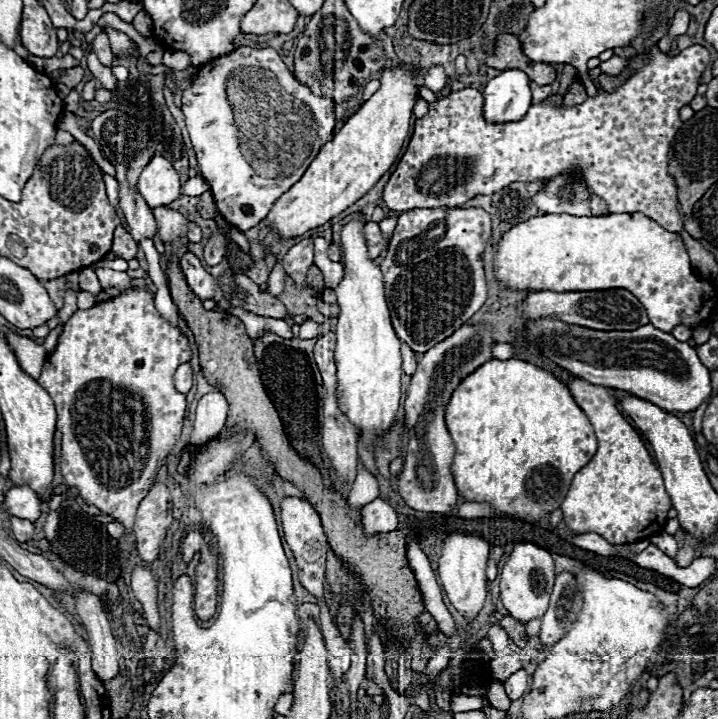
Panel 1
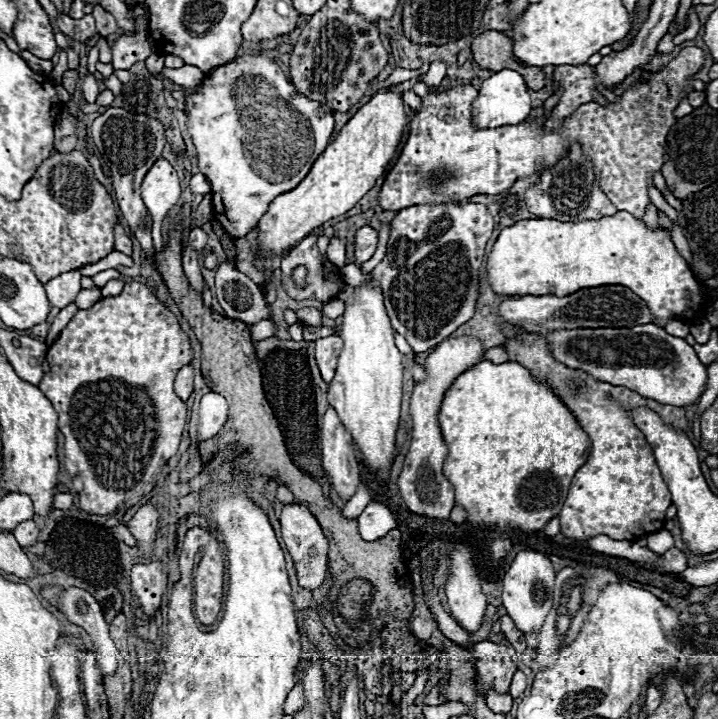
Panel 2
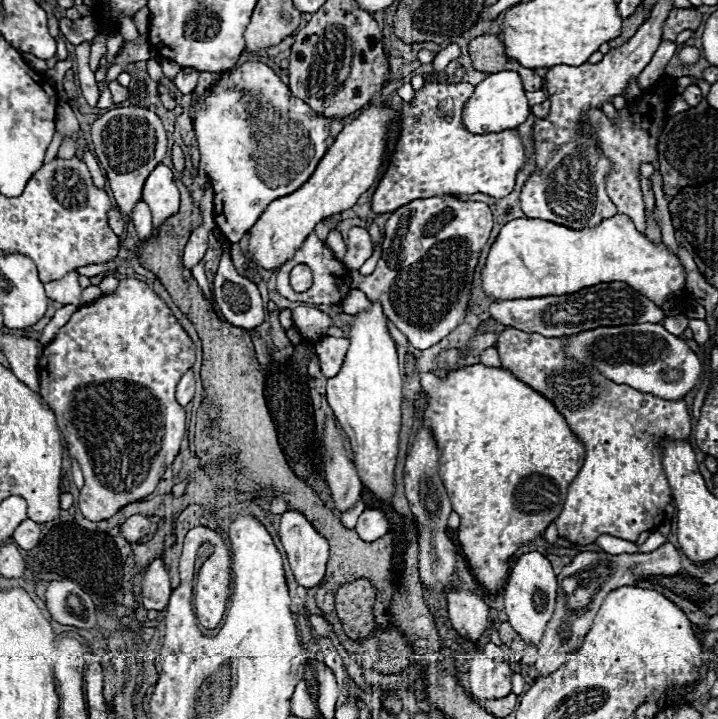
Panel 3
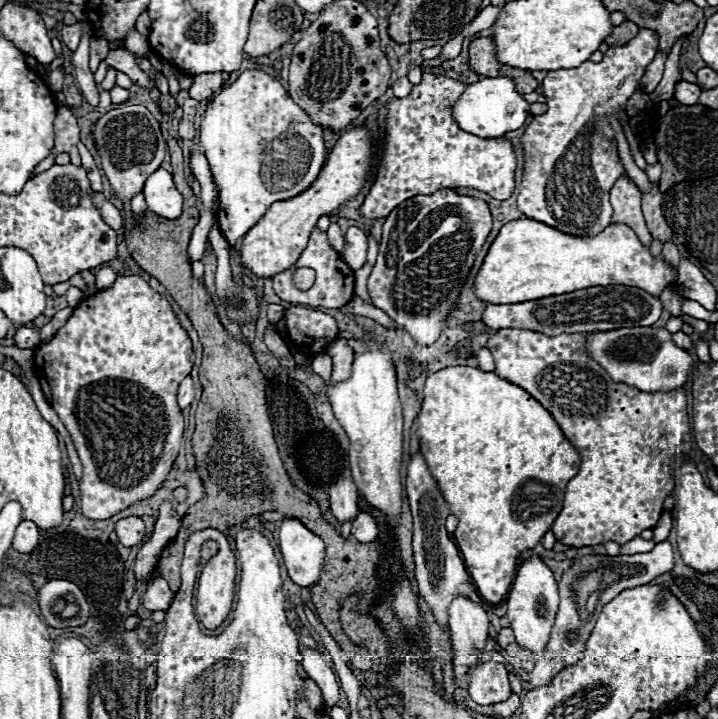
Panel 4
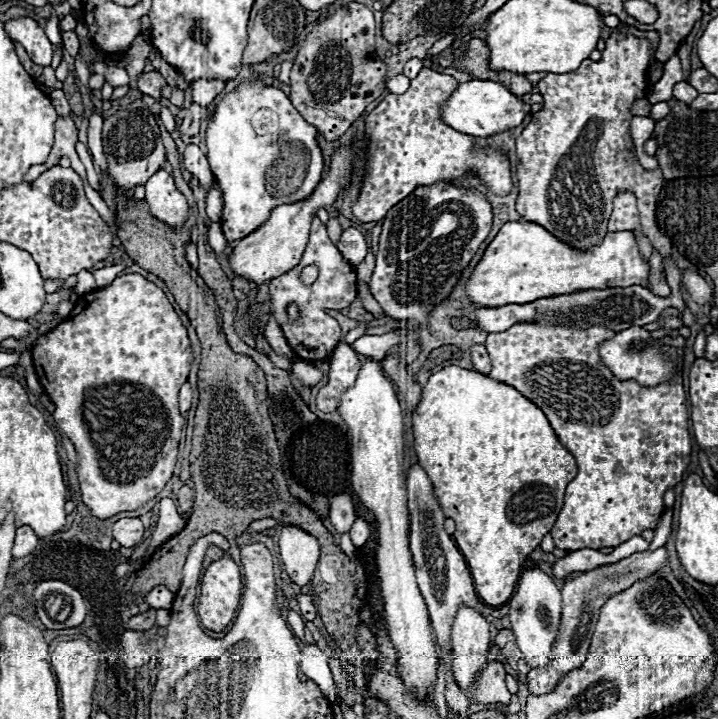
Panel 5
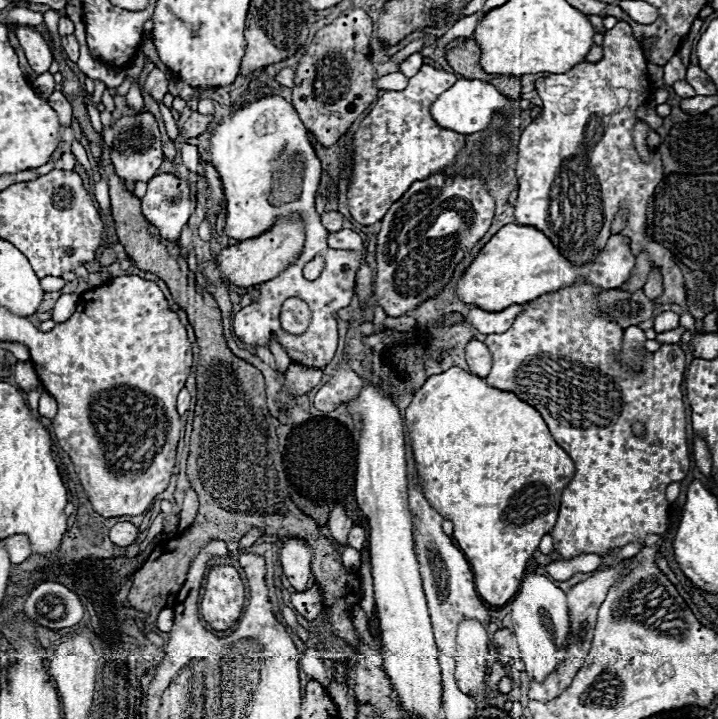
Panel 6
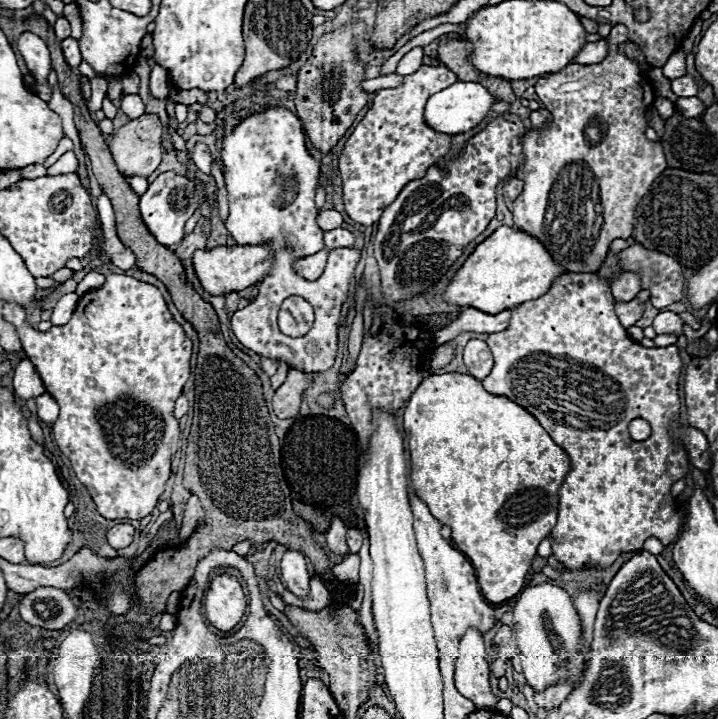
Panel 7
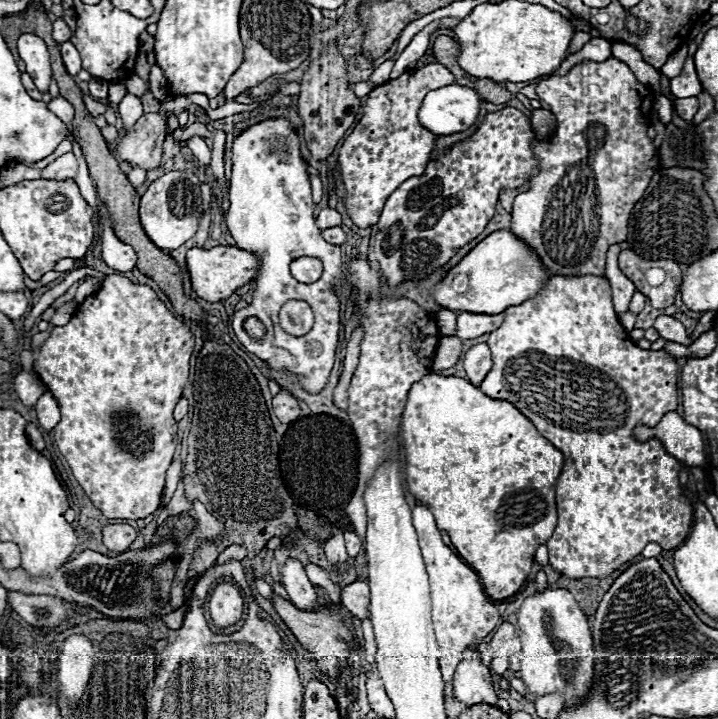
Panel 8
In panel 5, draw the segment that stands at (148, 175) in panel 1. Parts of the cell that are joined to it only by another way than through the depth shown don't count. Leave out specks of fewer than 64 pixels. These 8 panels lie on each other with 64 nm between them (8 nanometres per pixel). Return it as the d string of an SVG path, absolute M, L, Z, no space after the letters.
M158 170L146 182L146 198L144 202L150 206L150 214L170 226L172 230L182 228L188 218L188 200L186 196L174 186L172 174Z

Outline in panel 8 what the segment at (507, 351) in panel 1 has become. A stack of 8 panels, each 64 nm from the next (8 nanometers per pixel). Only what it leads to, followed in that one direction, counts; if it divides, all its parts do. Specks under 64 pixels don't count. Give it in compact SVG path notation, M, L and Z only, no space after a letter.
M478 344L474 348L470 348L464 356L464 368L468 374L468 380L478 386L484 376L490 372L492 368L492 358L490 358L490 348L486 344Z

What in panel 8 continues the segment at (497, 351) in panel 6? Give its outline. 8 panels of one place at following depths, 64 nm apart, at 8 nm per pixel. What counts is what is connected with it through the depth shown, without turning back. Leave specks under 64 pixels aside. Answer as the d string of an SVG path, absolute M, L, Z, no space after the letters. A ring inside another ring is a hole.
M552 276L538 296L504 310L504 324L490 332L486 344L492 350L494 364L480 390L494 400L512 402L564 454L564 468L556 482L558 526L546 542L550 566L556 572L570 580L606 578L618 566L642 554L648 542L672 550L688 538L694 510L692 502L682 496L678 482L678 472L684 464L670 456L656 438L640 442L632 434L636 426L656 426L664 414L676 410L678 364L664 350L644 350L630 340L612 308L612 292L606 278ZM550 350L564 350L564 358L550 356ZM566 358L590 366L590 416L572 416L570 408L560 404L568 404L572 396L564 392L564 388L570 390Z

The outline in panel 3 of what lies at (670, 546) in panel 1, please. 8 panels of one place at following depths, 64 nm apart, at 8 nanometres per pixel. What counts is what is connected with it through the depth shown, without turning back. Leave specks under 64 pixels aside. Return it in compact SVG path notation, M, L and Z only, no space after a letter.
M652 532L650 538L648 538L644 544L638 544L638 542L636 542L636 546L638 546L640 552L652 552L652 550L656 550L660 544L664 544L664 542L666 542L666 536L662 536L662 534L658 534L658 532Z

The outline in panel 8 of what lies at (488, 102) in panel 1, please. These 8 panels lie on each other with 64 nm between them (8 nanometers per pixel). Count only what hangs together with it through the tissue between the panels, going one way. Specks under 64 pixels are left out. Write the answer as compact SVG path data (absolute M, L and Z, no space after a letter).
M450 84L426 94L418 110L418 122L436 136L450 136L476 122L480 104L476 90Z

